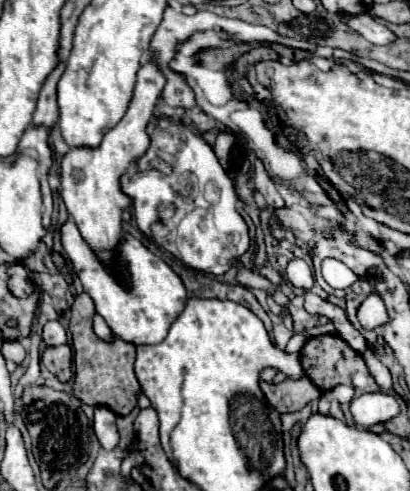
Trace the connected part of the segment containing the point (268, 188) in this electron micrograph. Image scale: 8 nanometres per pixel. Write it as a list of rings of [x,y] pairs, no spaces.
[[[257,158],[255,160],[255,174],[253,174],[253,182],[255,182],[255,190],[261,192],[267,200],[267,206],[283,206],[283,198],[275,196],[275,182],[271,180],[271,176],[267,174],[263,162]]]

